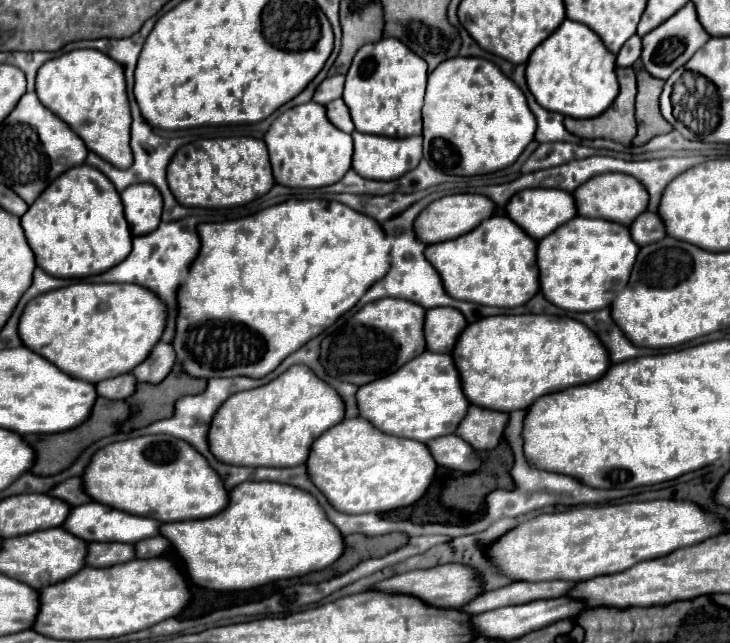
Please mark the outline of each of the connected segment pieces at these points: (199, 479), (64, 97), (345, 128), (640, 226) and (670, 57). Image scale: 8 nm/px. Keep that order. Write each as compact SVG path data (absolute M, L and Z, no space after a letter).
M156 434L156 436L138 436L122 442L112 442L100 448L82 474L84 492L110 508L124 510L128 514L152 516L160 522L182 522L192 518L208 518L214 512L220 512L228 504L228 492L220 480L220 476L208 466L206 458L200 456L188 442L176 440L174 436Z
M72 50L40 66L36 76L40 102L60 116L100 158L118 168L132 166L130 150L130 104L124 70L100 50Z
M334 100L332 104L328 104L326 106L326 110L328 110L328 118L330 118L330 122L336 126L336 128L340 128L342 132L352 132L354 130L354 124L352 124L352 118L350 118L350 110L348 110L348 106L344 104L344 100Z
M642 212L630 224L630 236L638 246L644 246L644 244L652 244L654 240L666 238L666 228L656 212Z
M688 2L682 10L678 10L672 18L668 18L664 24L660 24L658 28L654 28L652 32L648 32L642 42L644 42L644 50L642 50L642 62L644 68L660 80L668 80L668 76L672 72L676 72L680 66L684 66L696 50L700 50L706 42L710 40L710 34L702 28L702 24L698 22L694 4Z

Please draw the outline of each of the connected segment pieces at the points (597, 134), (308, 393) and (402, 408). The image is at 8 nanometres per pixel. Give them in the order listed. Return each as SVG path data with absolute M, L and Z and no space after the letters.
M616 68L620 94L612 102L612 106L588 120L566 118L564 126L568 132L580 138L608 138L616 140L624 146L630 146L636 136L636 120L634 120L634 98L636 98L636 78L632 68Z
M296 364L260 388L236 392L236 396L230 396L220 406L220 412L212 418L212 428L208 432L208 446L212 448L212 454L220 462L234 464L234 466L252 466L252 468L256 466L276 466L276 468L298 466L306 462L312 442L322 432L338 424L342 416L344 416L344 404L340 396L336 394L336 390L330 388L326 382L322 382L308 366Z
M428 350L404 364L404 368L374 380L372 384L360 386L356 392L356 404L358 416L372 422L374 428L380 428L380 432L418 442L454 434L468 410L468 400L464 400L460 376L454 368L452 356Z

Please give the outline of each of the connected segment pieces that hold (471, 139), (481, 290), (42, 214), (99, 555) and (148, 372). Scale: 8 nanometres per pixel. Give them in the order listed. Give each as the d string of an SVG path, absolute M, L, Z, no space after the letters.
M454 56L428 76L422 108L424 158L454 176L490 174L512 166L534 140L536 120L522 90L484 58Z
M504 214L490 216L460 238L430 244L424 250L424 256L440 274L448 296L456 300L514 308L528 302L540 290L536 240L532 240L518 224L512 224Z
M88 164L74 166L58 176L22 216L22 228L36 256L36 264L56 278L86 278L106 272L120 264L120 260L124 260L124 256L128 256L128 252L132 250L132 232L124 218L120 194L100 170Z
M88 544L86 566L114 566L120 562L134 560L134 546L132 544Z
M158 342L158 344L152 348L150 356L148 356L142 364L138 364L138 366L132 370L132 374L136 376L138 382L158 384L158 382L162 382L162 380L168 376L170 368L172 368L172 364L174 364L174 358L176 358L176 356L174 356L172 346L166 344L166 342Z

